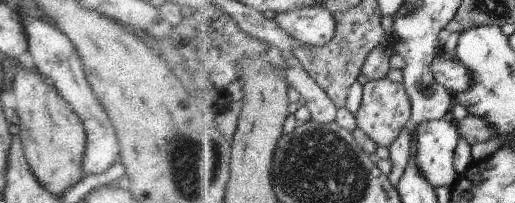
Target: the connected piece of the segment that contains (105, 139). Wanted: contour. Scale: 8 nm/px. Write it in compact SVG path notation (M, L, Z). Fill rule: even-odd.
M24 17L25 33L29 50L27 62L45 78L48 76L53 82L53 86L62 95L62 98L70 105L73 111L80 117L85 128L86 142L83 158L84 172L89 174L102 174L107 172L118 158L120 158L120 147L116 136L116 131L110 122L104 107L98 102L90 83L87 81L83 62L80 55L71 42L70 37L45 19L34 19Z

